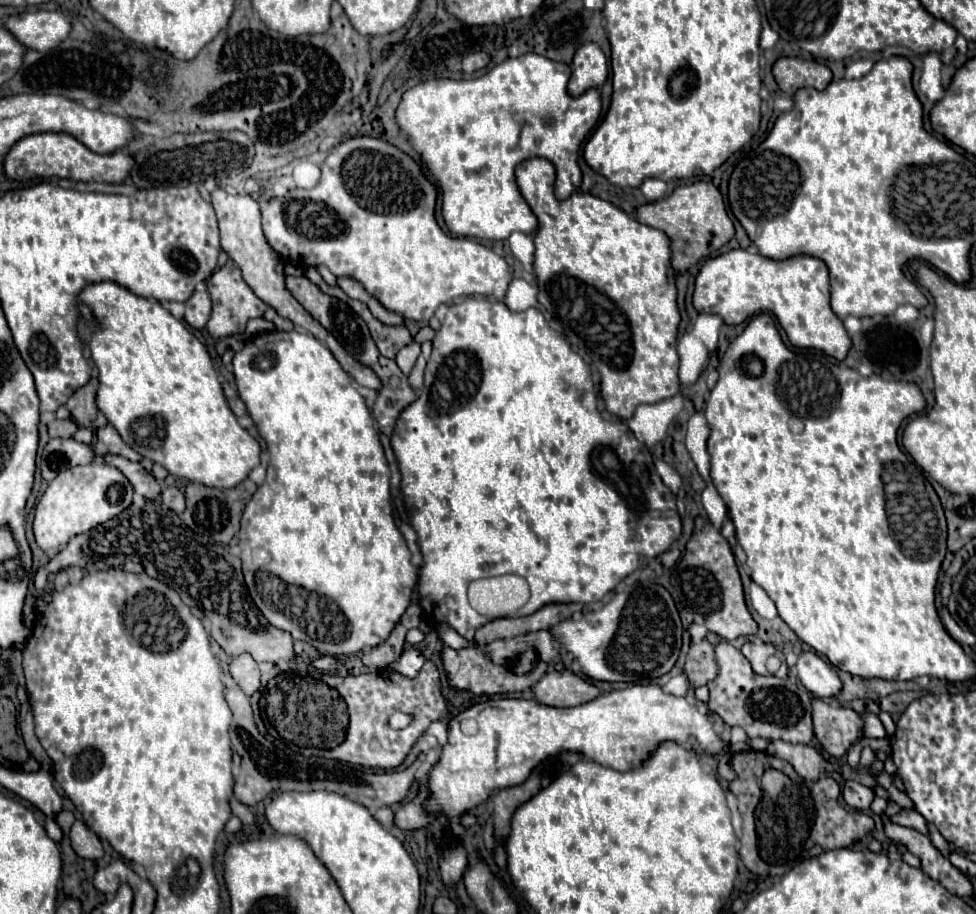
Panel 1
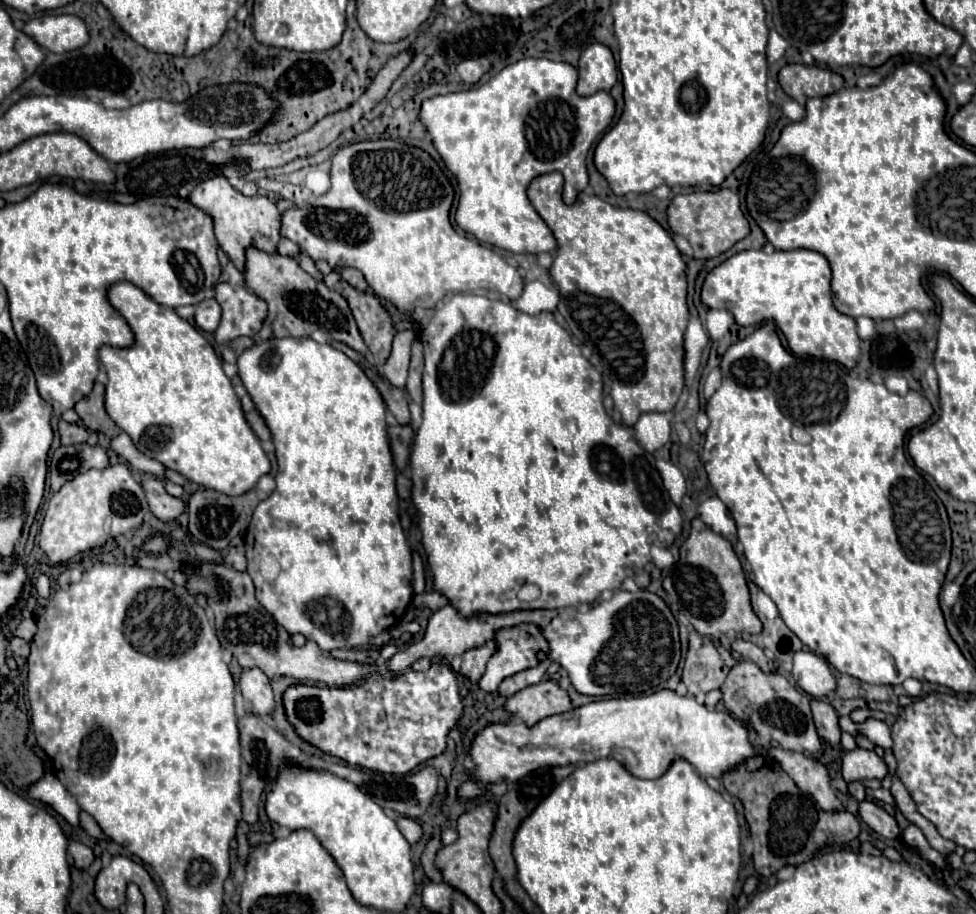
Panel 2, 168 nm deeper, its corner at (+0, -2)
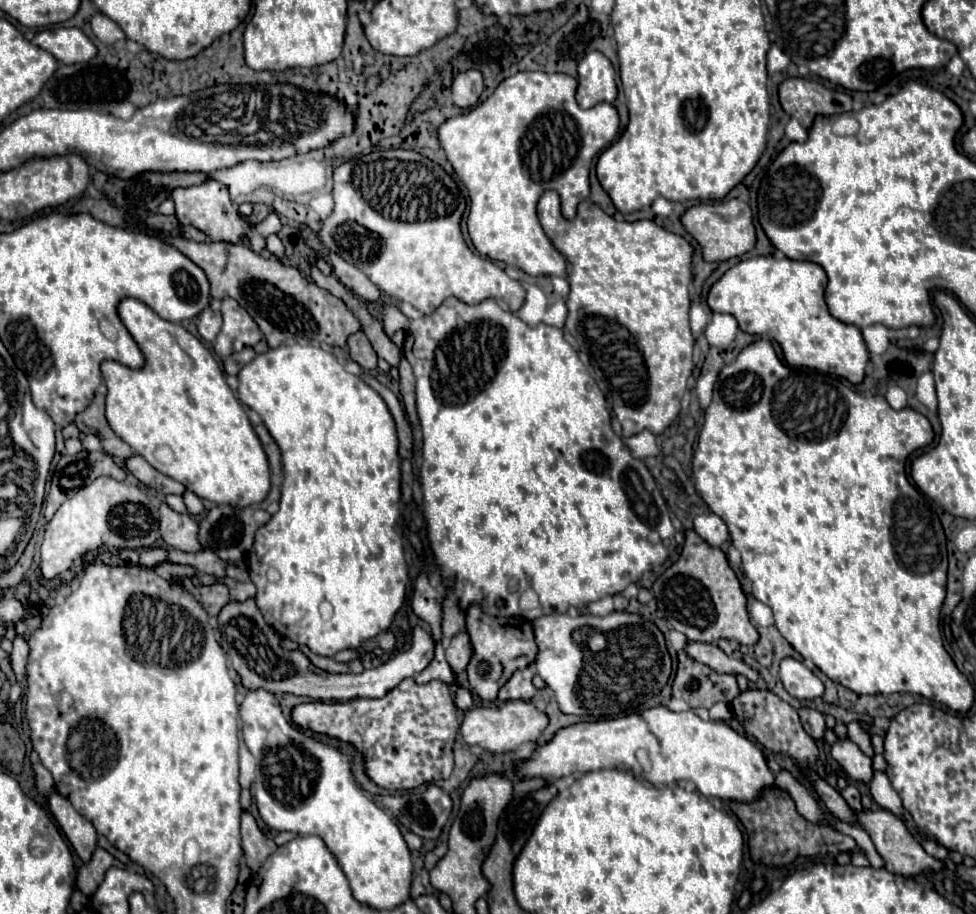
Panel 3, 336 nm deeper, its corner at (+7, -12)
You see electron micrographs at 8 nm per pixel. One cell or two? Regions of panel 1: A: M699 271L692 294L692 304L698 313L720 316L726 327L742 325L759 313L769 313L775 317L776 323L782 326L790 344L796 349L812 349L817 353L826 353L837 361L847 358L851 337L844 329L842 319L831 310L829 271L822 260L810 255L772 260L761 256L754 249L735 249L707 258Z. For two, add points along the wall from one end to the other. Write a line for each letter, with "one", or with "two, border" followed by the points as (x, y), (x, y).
A: one

